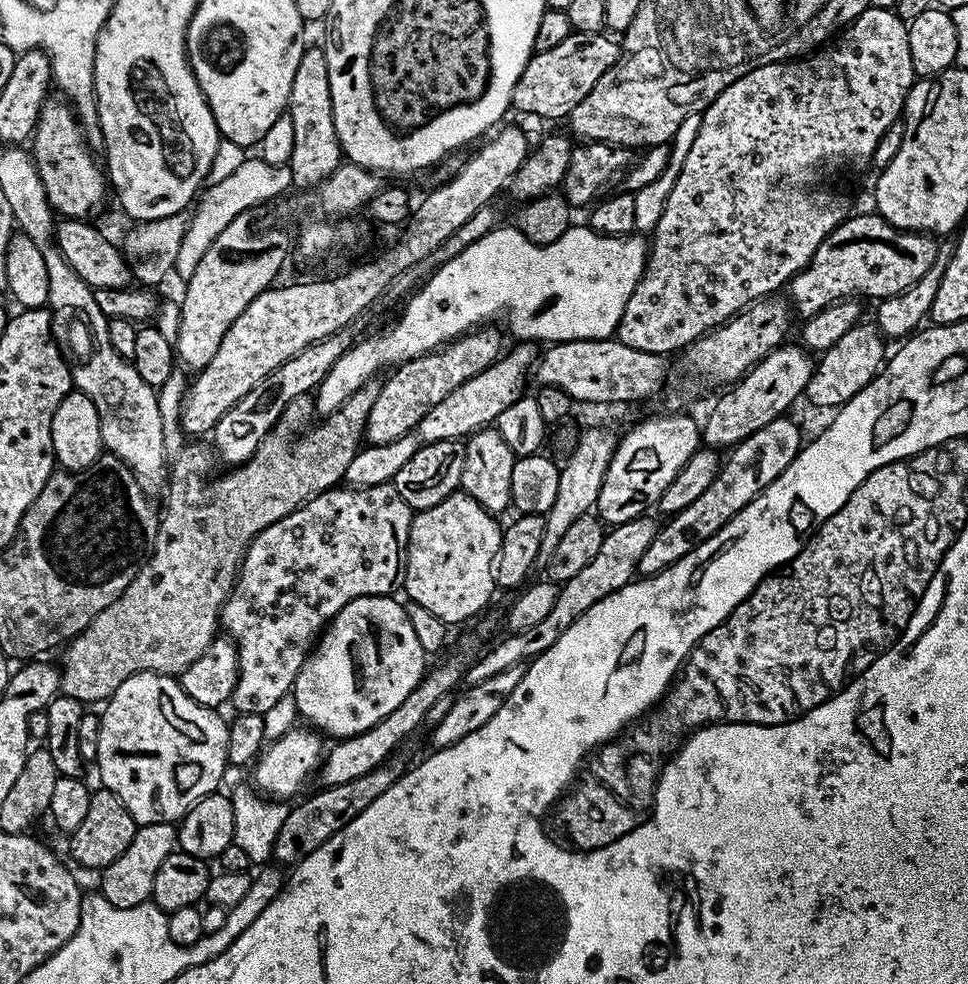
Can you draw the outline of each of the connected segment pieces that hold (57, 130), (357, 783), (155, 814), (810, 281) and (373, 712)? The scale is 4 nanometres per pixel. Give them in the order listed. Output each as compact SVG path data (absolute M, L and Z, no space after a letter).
M64 98L52 99L45 99L36 130L30 137L32 159L36 161L46 198L52 203L53 209L64 218L88 218L104 200L106 172L101 165L100 168L96 165L96 160L84 141L85 129L69 101Z
M393 754L383 764L370 770L370 774L362 774L362 778L354 778L354 782L342 782L342 786L329 788L321 787L320 792L314 793L313 796L305 795L303 799L296 802L301 804L294 806L292 804L288 808L286 820L282 824L278 838L274 841L271 859L280 866L285 866L284 864L294 866L299 860L304 860L311 852L318 850L322 842L326 842L334 834L338 834L338 830L354 822L354 818L358 818L358 814L362 814L362 810L366 810L366 806L370 806L374 798L390 790L390 786L400 779L405 771L406 763L404 764L403 758L400 754Z
M136 672L130 678L126 678L126 682L122 682L122 686L118 686L118 690L114 690L114 694L103 705L103 708L104 712L102 711L100 716L98 750L94 761L95 767L100 767L99 783L103 787L109 788L122 802L122 806L126 806L126 810L130 810L130 814L135 818L137 825L170 824L179 821L203 796L210 796L221 787L220 779L224 776L224 768L227 769L229 767L228 759L226 758L228 724L226 720L220 717L221 713L217 709L202 706L198 702L194 702L194 698L187 696L182 690L177 677L166 676L163 672Z
M879 214L871 215L849 215L826 237L822 246L818 246L811 262L788 281L787 299L795 315L797 312L800 318L807 318L826 306L852 297L893 296L914 286L914 282L934 266L938 249L937 241L931 235L903 232Z
M363 596L354 598L328 621L322 635L308 653L302 670L296 676L291 694L297 700L299 715L317 733L331 738L347 738L369 732L386 714L394 714L426 675L426 654L414 635L414 626L406 614L404 604L392 596Z

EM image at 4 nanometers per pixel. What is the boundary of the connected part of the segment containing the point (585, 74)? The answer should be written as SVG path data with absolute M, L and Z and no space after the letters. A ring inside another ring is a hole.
M603 31L573 32L566 42L554 46L554 50L542 50L532 55L526 70L522 70L522 78L518 78L518 86L514 86L512 108L528 116L541 116L544 120L567 118L621 54L621 45L617 41L615 44L611 35L604 35Z

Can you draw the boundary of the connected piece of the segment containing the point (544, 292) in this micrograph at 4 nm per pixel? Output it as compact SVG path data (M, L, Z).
M496 226L491 232L486 233L482 238L478 238L472 245L462 250L457 257L450 258L445 264L439 265L435 269L436 273L429 275L427 279L419 285L418 290L413 291L407 297L408 305L404 308L404 313L400 316L400 321L393 326L389 332L384 332L381 336L376 336L373 340L369 338L361 339L353 344L351 350L344 352L342 358L338 358L338 362L334 362L334 366L326 374L326 378L318 386L318 391L314 396L314 408L317 413L331 414L340 407L344 401L348 400L358 389L365 387L369 383L368 380L375 372L380 372L383 368L391 369L393 366L405 364L407 360L413 360L419 356L425 356L427 352L434 352L437 348L443 348L450 340L456 339L457 336L463 336L465 332L473 331L485 322L492 322L495 316L508 316L508 328L517 337L520 342L541 342L540 340L548 340L544 342L563 342L565 340L607 340L619 329L620 319L622 318L622 310L626 306L626 302L630 302L630 294L634 294L634 286L638 286L638 282L644 276L644 269L648 259L648 250L650 247L647 239L639 240L639 235L632 234L629 236L603 236L595 232L593 228L587 226L570 226L566 230L566 234L562 234L562 238L558 238L549 244L533 244L531 240L525 238L523 232L515 226L502 228Z

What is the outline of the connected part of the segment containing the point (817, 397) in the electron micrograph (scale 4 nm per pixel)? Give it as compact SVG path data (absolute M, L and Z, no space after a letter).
M861 322L846 330L846 334L842 334L842 338L834 342L834 346L819 353L810 374L810 382L804 391L806 400L816 408L832 408L831 410L839 410L843 404L850 402L854 394L865 388L884 367L886 363L884 343L886 337L875 323Z

